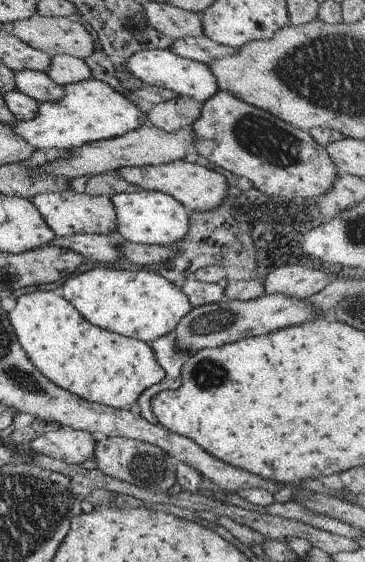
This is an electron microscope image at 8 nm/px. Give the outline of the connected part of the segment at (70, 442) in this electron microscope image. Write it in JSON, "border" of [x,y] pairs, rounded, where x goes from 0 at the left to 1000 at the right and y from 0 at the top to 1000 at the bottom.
{"border":[[[167,760],[118,776],[99,776],[79,794],[93,806],[222,829],[258,813],[260,790],[244,769]]]}

